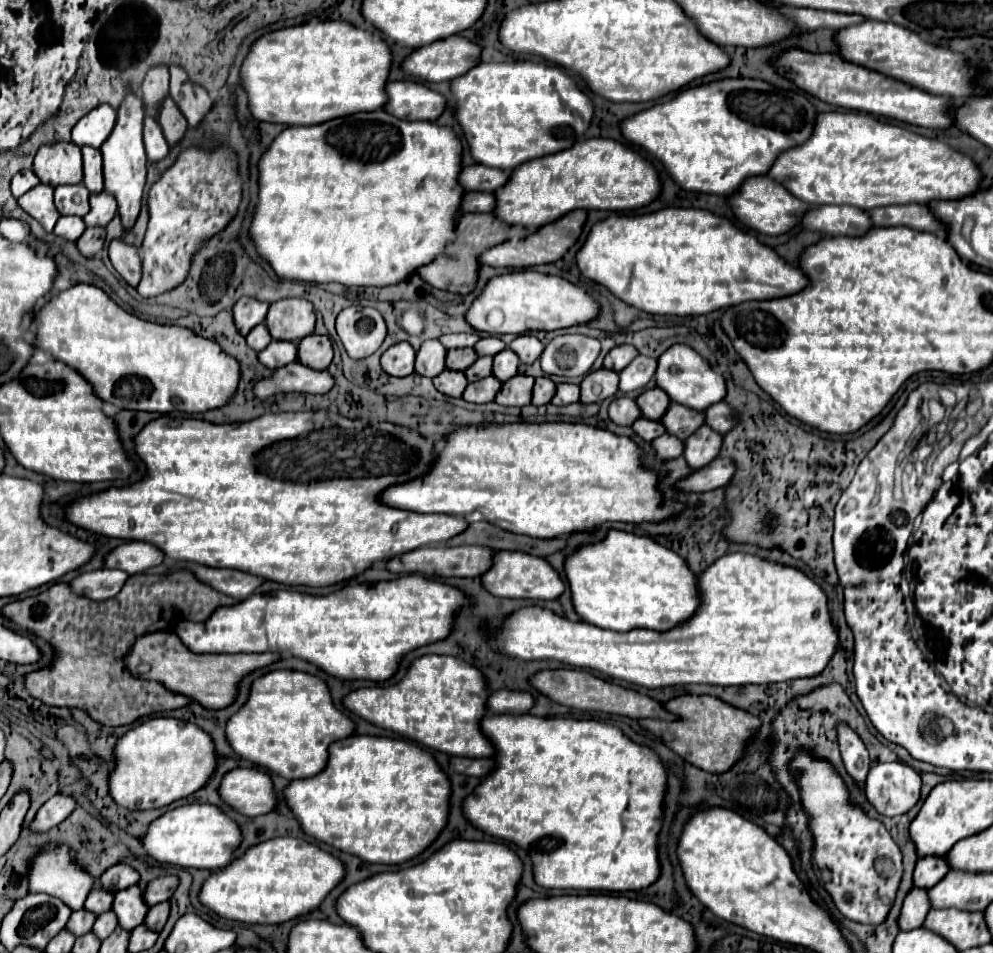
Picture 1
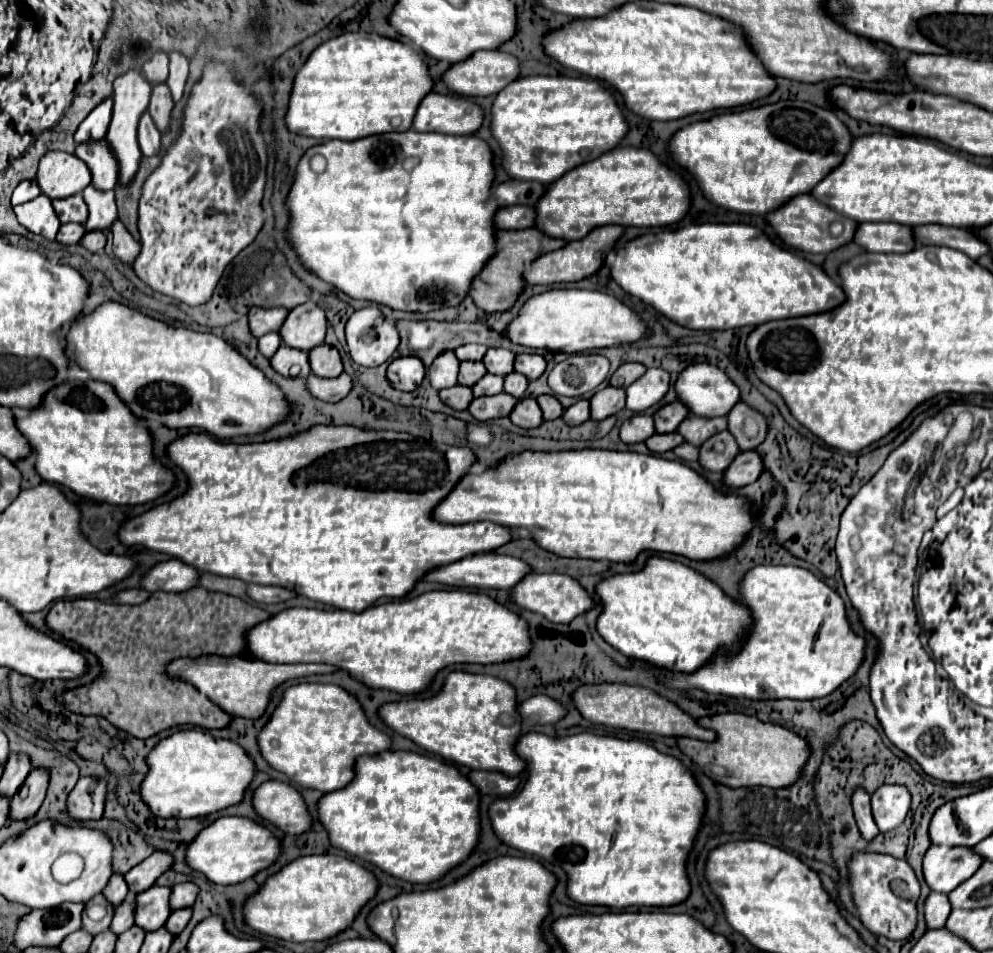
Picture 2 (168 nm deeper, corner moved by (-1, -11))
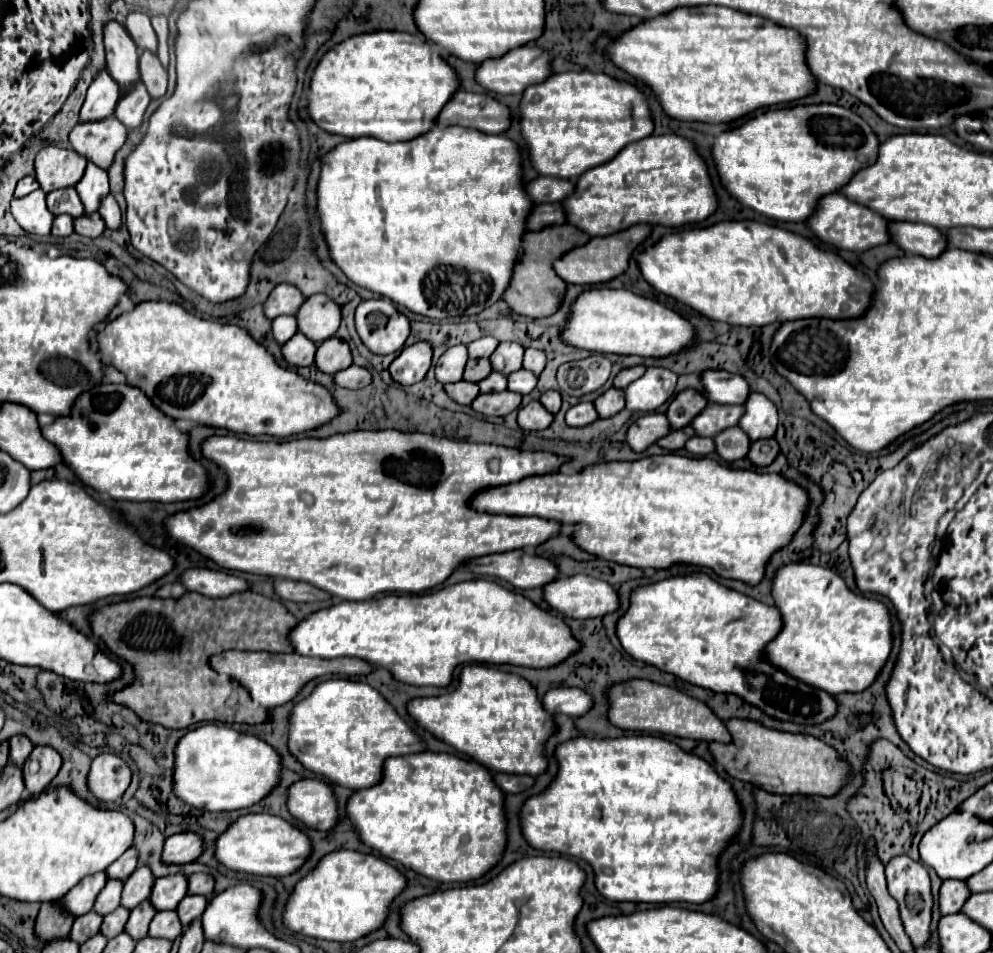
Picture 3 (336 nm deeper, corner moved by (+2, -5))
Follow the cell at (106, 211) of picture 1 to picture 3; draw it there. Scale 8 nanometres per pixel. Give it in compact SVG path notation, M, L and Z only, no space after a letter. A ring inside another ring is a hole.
M88 162L88 168L86 168L82 180L76 184L76 190L78 190L80 198L82 198L82 204L84 204L86 212L88 214L98 212L102 198L110 194L108 172L102 170L102 168L98 168L96 164Z

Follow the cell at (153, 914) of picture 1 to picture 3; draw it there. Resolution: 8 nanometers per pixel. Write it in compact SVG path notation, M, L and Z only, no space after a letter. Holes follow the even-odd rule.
M184 896L180 900L180 906L176 912L180 914L182 926L188 926L192 920L196 920L206 910L206 896Z

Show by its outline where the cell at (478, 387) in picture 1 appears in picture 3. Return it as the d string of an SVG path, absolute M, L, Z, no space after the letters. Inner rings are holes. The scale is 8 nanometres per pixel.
M510 390L500 394L478 394L472 402L472 408L484 416L506 416L518 408L522 396Z

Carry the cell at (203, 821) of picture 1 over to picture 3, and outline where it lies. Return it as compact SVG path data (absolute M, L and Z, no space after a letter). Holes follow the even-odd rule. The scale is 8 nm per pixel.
M244 814L236 818L214 844L214 858L234 872L260 876L286 876L298 870L310 854L310 840L296 826L270 814Z

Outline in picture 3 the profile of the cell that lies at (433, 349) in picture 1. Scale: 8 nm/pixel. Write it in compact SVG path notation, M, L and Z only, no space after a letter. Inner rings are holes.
M458 344L448 348L436 362L436 380L442 384L450 384L450 382L458 382L462 380L462 372L468 360L468 352L466 346Z

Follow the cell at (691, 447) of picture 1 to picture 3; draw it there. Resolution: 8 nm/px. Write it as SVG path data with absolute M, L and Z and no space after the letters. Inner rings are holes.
M732 426L724 432L718 432L714 436L714 442L716 442L716 454L726 462L734 462L738 458L744 458L750 448L748 436L738 426Z

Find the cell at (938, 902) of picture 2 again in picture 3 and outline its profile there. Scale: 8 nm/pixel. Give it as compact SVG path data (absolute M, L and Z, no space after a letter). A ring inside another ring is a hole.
M944 880L940 886L940 894L938 894L938 906L940 906L940 914L956 914L960 912L962 904L966 902L966 898L970 896L968 888L964 882L960 880Z

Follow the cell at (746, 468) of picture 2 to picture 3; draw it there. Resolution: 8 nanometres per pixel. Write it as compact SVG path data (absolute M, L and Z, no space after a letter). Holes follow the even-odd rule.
M770 438L770 440L756 440L756 442L752 442L746 460L748 460L752 466L764 468L764 466L772 464L772 460L774 460L776 456L778 456L778 444L776 444L774 438Z

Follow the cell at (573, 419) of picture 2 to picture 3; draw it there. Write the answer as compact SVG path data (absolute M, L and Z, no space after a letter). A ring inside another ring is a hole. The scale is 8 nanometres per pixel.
M578 402L566 412L566 424L568 426L588 426L598 418L598 412L592 402Z

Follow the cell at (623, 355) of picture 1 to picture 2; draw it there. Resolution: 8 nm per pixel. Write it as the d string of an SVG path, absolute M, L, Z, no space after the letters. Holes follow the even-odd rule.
M621 364L617 368L617 372L611 376L611 386L615 388L627 388L631 386L639 376L645 374L645 366L643 364Z

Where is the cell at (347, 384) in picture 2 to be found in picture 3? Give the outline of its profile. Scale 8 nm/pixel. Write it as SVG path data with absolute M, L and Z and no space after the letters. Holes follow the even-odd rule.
M348 366L346 370L340 370L334 374L334 382L336 386L342 386L342 388L364 388L368 386L372 380L370 372L366 368L360 368L360 366Z

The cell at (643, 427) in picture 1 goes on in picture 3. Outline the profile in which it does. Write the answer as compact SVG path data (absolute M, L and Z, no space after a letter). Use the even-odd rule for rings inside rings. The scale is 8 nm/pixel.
M684 426L684 428L680 428L680 430L672 430L672 432L666 434L664 438L660 438L656 444L658 444L660 448L672 452L672 450L684 448L684 442L686 442L688 438L692 438L692 436L694 436L692 426Z

